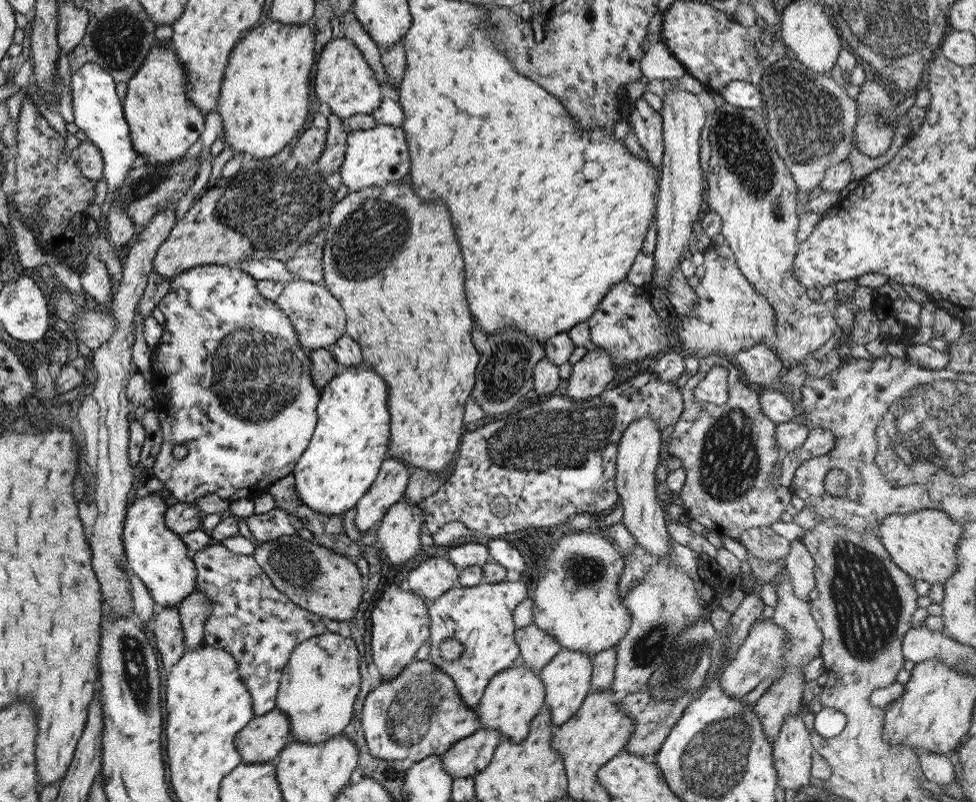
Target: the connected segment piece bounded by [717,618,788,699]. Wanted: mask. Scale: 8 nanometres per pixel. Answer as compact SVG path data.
M755 620L748 635L737 649L734 656L729 659L718 677L718 685L728 697L738 697L742 699L747 692L751 692L763 678L770 677L777 668L784 664L782 657L782 646L788 638L781 627L778 627L772 620Z

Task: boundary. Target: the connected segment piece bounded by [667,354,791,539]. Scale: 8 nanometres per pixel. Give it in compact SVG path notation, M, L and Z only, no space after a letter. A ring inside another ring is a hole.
M723 354L707 355L698 359L698 369L694 375L687 379L679 388L683 401L681 414L674 424L673 432L669 435L667 453L681 461L684 472L684 483L679 489L679 497L683 504L685 516L695 520L697 516L705 516L717 526L717 529L737 539L744 530L767 529L770 524L779 520L781 514L787 512L791 500L791 490L787 487L771 488L770 481L773 476L773 466L782 455L781 450L773 442L775 424L769 420L760 409L758 393L747 387L746 381L731 357ZM713 366L724 366L728 370L727 388L728 397L725 403L714 405L703 401L696 401L693 388L707 374Z

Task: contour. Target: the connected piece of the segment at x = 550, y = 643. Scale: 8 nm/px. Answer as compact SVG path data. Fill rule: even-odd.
M533 623L515 629L514 641L519 647L517 662L535 672L539 672L562 649L552 636Z

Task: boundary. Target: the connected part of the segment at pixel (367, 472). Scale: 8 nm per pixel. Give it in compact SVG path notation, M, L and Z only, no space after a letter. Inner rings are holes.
M363 364L339 369L337 374L322 386L316 404L316 425L311 439L291 471L294 476L295 494L299 496L299 502L303 506L324 515L335 516L345 513L366 495L376 474L379 473L381 463L387 457L390 423L387 399L387 386L381 376L377 376Z

